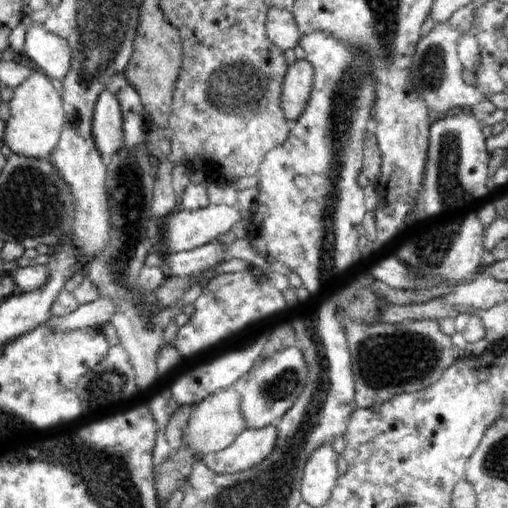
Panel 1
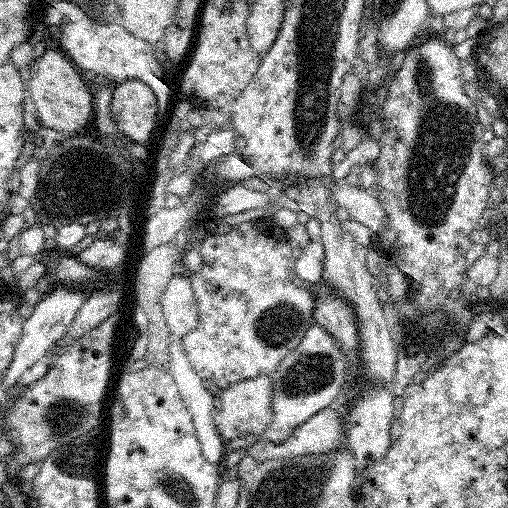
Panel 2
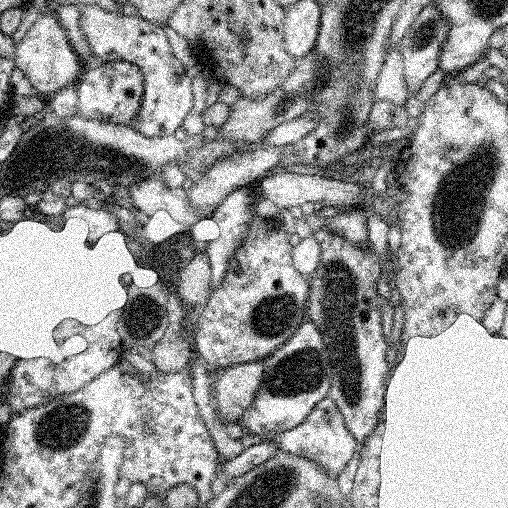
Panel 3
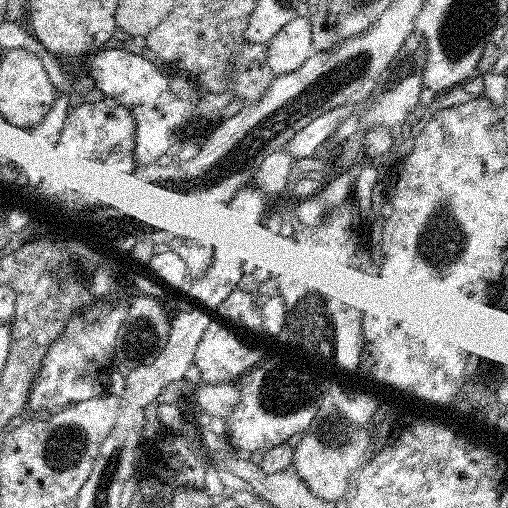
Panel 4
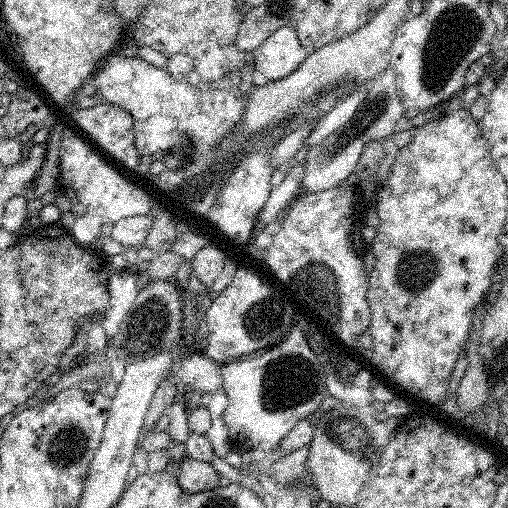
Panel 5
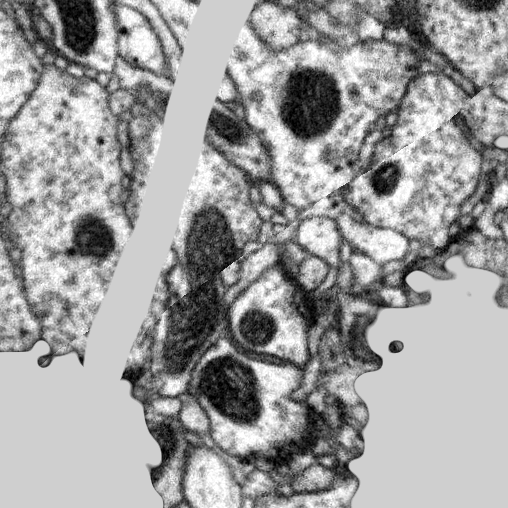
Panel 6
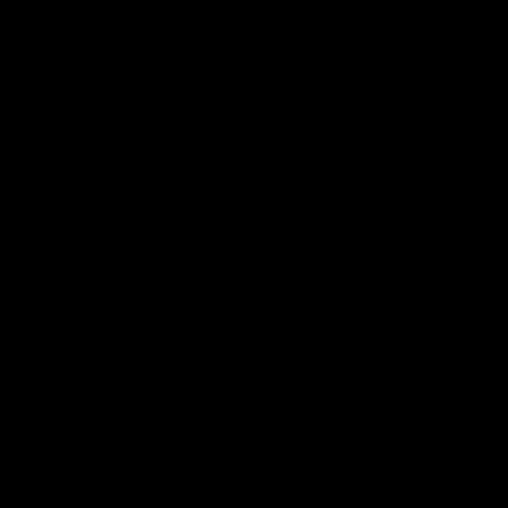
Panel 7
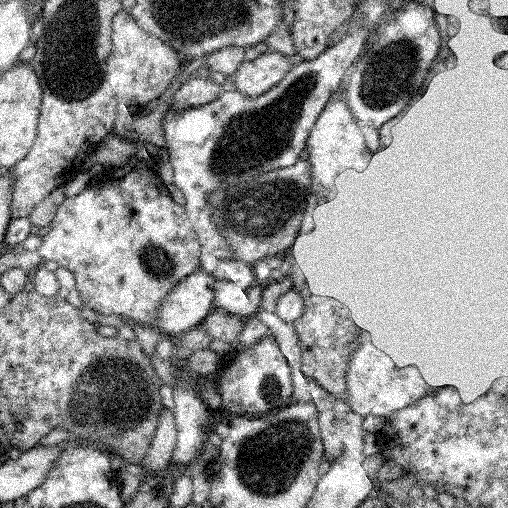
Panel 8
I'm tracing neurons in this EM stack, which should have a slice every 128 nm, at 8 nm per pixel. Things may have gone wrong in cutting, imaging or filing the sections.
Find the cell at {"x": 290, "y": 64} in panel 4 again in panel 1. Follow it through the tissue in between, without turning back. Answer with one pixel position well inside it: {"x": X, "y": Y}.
{"x": 298, "y": 85}

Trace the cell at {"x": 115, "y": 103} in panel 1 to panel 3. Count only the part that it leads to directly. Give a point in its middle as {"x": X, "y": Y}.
{"x": 115, "y": 92}

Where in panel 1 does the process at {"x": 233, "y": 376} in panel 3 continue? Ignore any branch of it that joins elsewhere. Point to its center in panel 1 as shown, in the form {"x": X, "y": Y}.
{"x": 213, "y": 426}

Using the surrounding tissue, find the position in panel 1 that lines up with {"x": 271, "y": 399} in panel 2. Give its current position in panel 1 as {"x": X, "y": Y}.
{"x": 222, "y": 411}

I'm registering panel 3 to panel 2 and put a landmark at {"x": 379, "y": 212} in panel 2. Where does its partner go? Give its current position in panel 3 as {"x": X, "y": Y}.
{"x": 416, "y": 225}

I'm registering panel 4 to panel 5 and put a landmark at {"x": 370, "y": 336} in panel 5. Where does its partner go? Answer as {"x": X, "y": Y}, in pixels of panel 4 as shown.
{"x": 363, "y": 360}

